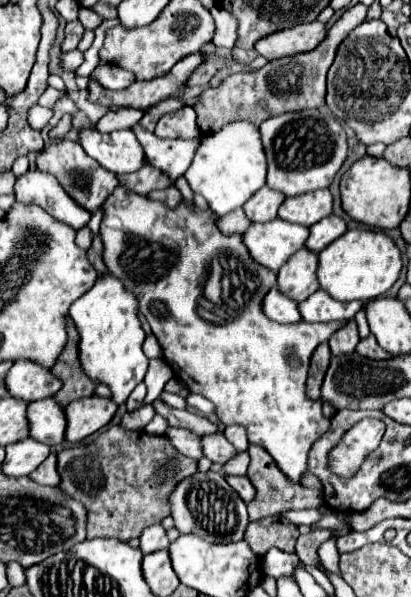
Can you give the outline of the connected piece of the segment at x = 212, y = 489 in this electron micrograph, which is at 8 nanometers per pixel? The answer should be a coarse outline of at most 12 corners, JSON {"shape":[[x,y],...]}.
{"shape":[[217,472],[169,498],[175,528],[213,544],[243,540],[247,504]]}

